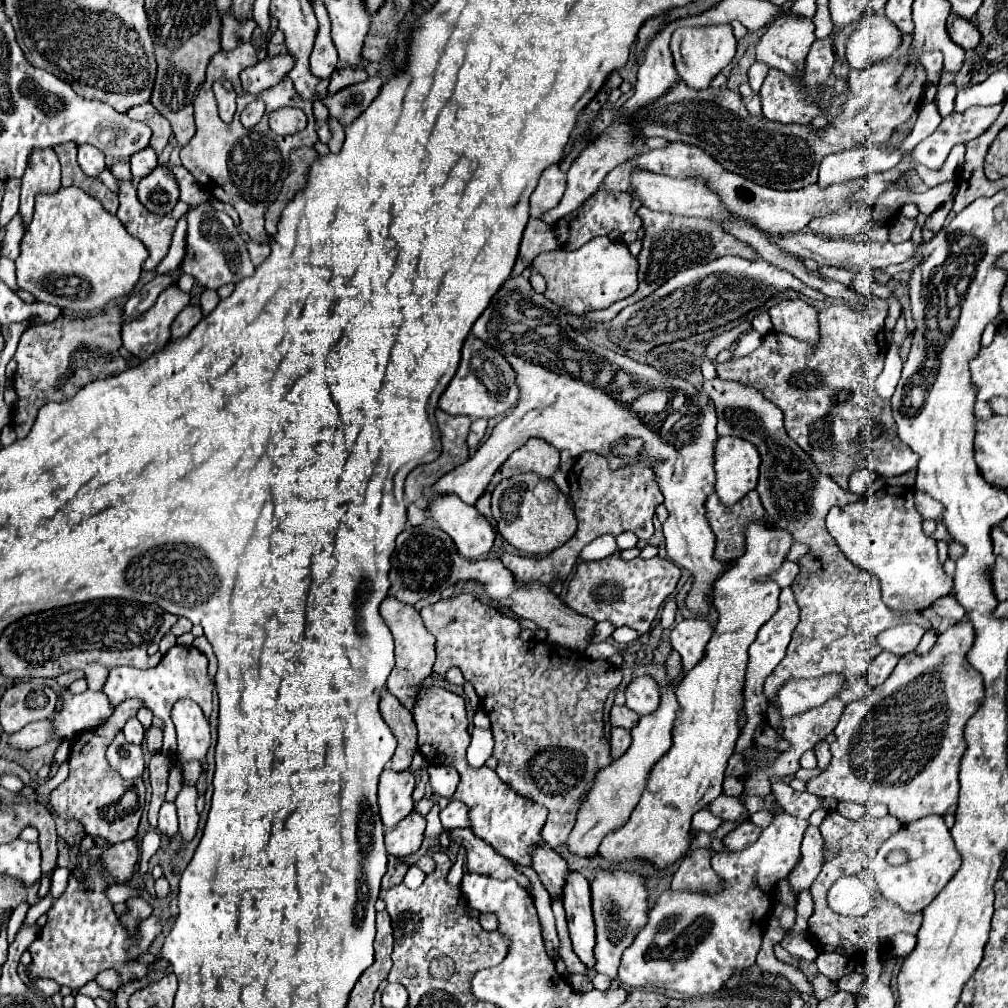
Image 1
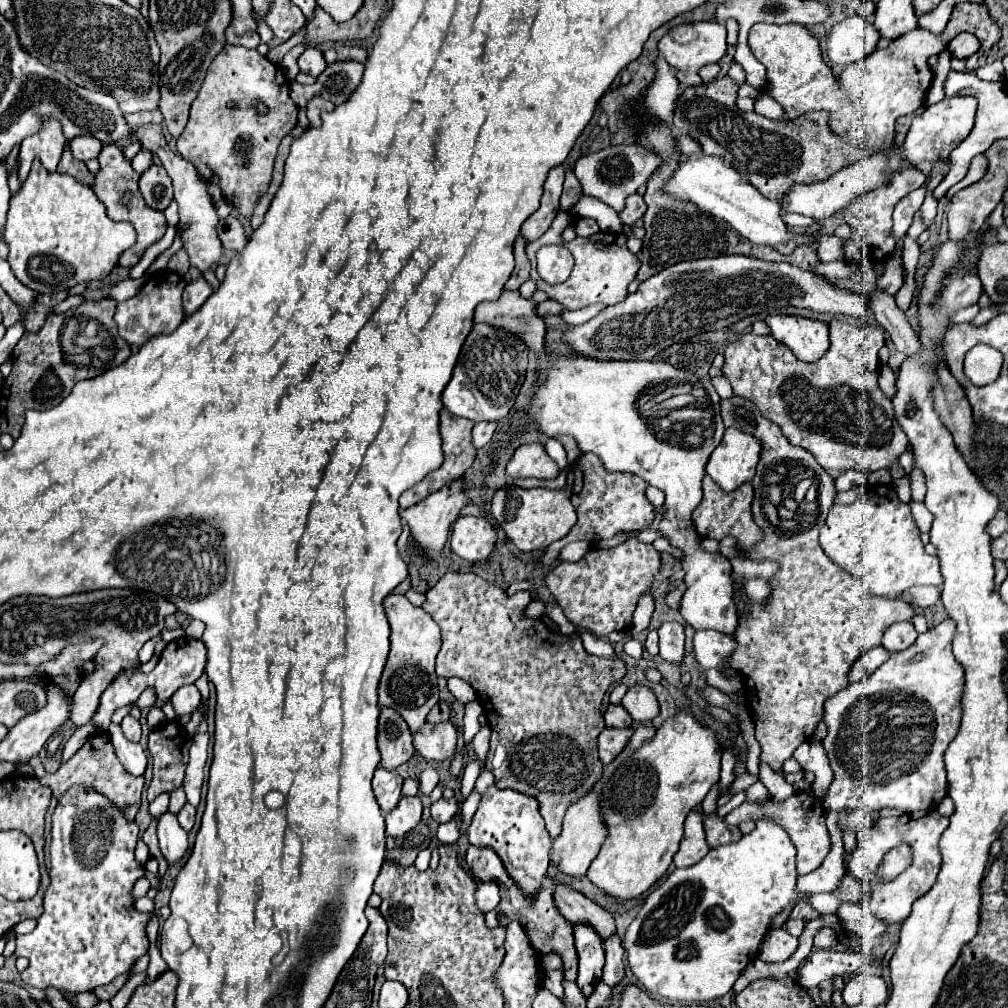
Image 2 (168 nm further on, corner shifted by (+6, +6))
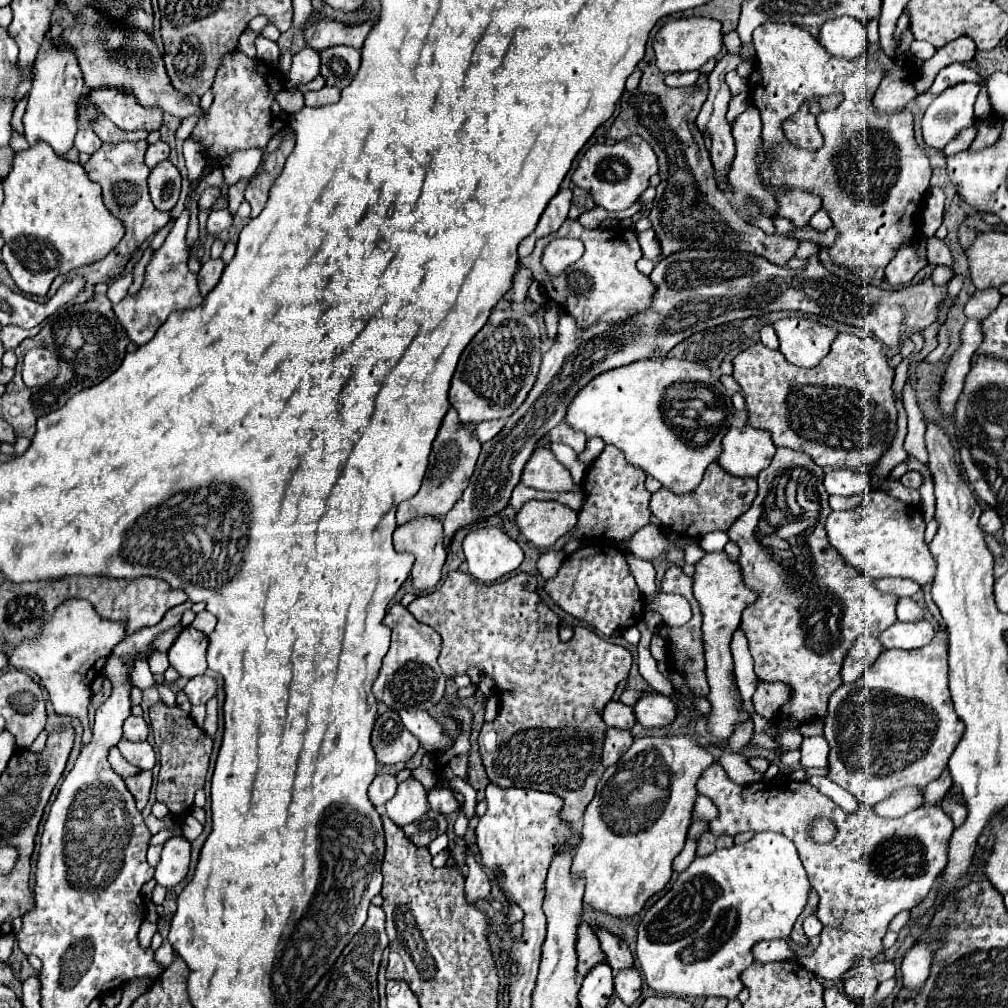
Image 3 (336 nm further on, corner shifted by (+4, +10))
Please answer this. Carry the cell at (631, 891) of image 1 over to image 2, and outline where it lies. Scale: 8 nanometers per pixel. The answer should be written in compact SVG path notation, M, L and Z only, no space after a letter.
M611 935L603 941L603 949L605 949L605 967L603 967L603 981L609 987L619 985L619 981L623 979L623 947L621 947L621 939L619 935Z

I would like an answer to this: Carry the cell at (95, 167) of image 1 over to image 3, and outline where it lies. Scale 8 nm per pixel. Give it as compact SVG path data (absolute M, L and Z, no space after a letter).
M85 127L85 129L79 129L77 135L75 135L75 147L81 151L81 153L95 153L99 147L101 147L101 139L93 133L93 129Z

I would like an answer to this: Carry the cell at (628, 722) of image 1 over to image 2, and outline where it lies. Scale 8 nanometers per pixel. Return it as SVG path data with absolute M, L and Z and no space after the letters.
M609 705L603 717L607 727L631 727L633 723L631 715L623 709L623 705Z

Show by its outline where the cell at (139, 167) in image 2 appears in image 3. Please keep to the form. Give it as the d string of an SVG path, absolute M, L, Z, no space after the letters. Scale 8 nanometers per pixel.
M157 141L155 145L149 145L147 155L145 155L145 163L147 167L157 167L161 161L165 161L169 157L169 145L163 141Z

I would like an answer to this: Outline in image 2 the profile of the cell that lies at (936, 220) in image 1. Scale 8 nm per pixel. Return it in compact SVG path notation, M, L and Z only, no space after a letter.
M983 154L976 155L972 159L965 177L947 191L945 198L951 200L958 191L979 181L985 174L987 167L987 161L983 157Z

